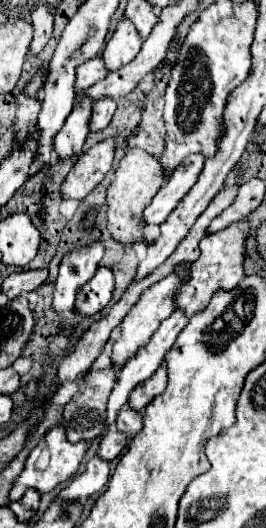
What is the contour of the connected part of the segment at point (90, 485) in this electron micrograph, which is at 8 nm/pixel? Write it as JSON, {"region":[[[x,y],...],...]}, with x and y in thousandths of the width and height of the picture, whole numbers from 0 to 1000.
{"region":[[[353,864],[353,867],[331,871],[323,890],[308,898],[278,902],[278,909],[218,936],[218,943],[241,947],[241,951],[338,943],[346,936],[383,928],[383,920],[406,913],[406,902],[414,902],[406,875],[391,875],[368,864]]]}

